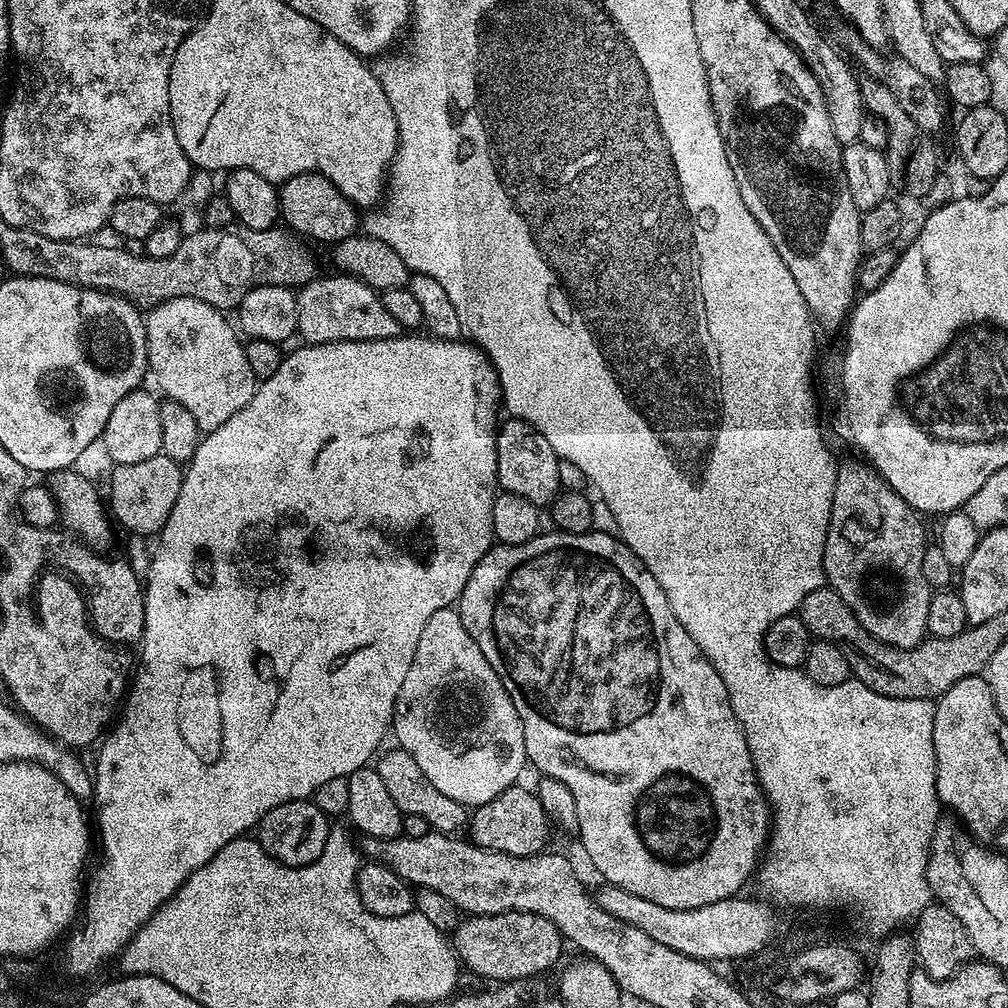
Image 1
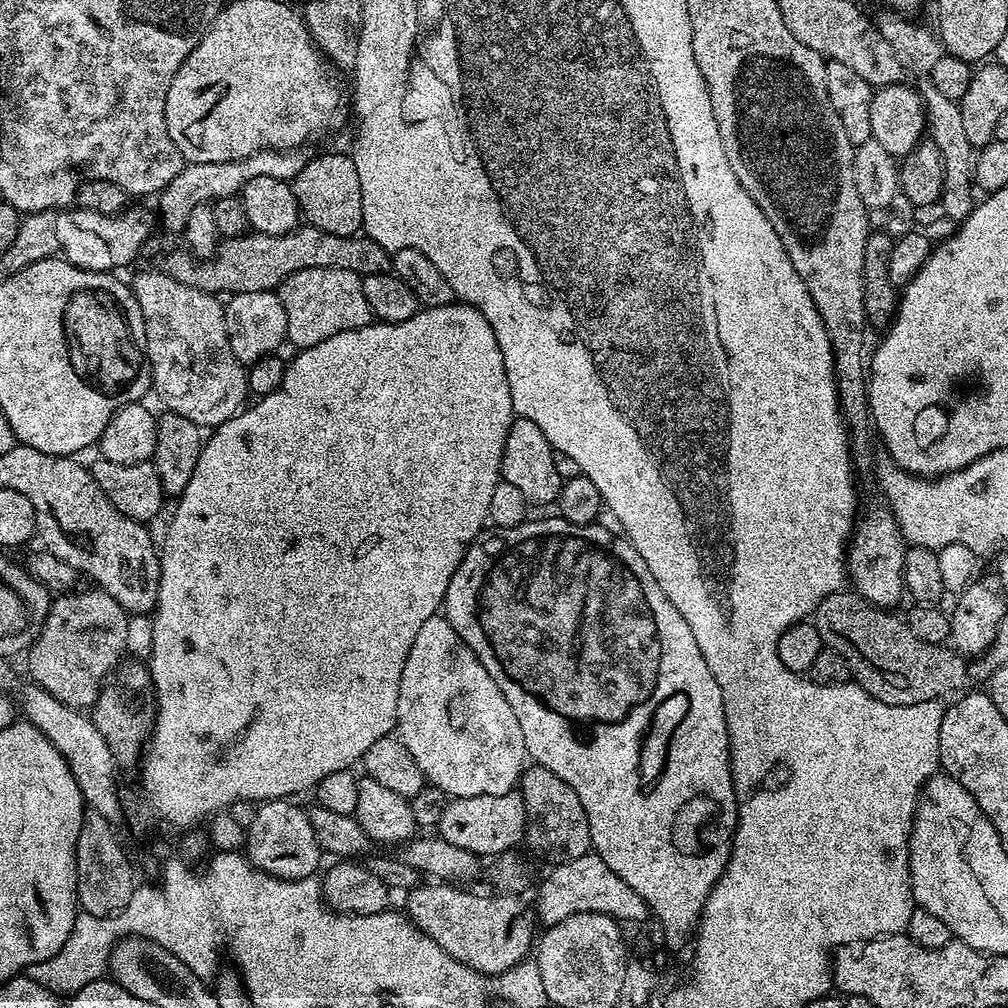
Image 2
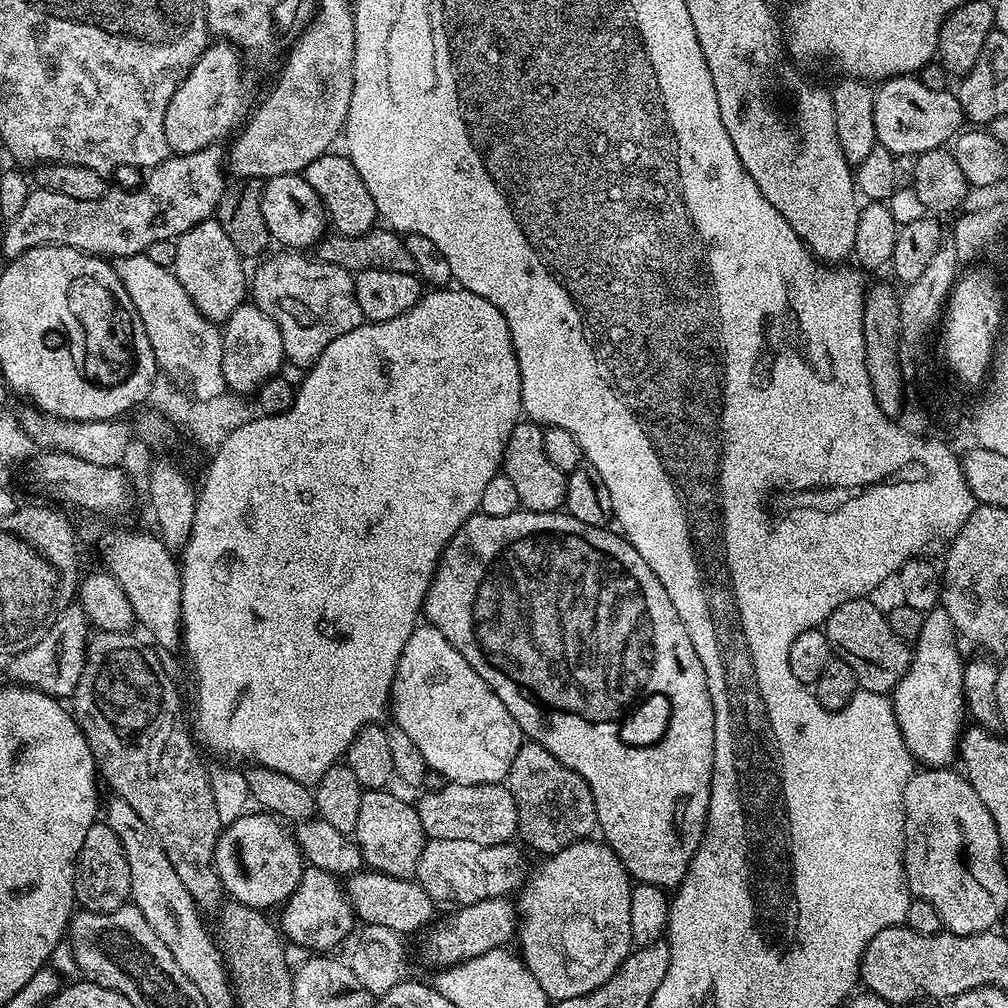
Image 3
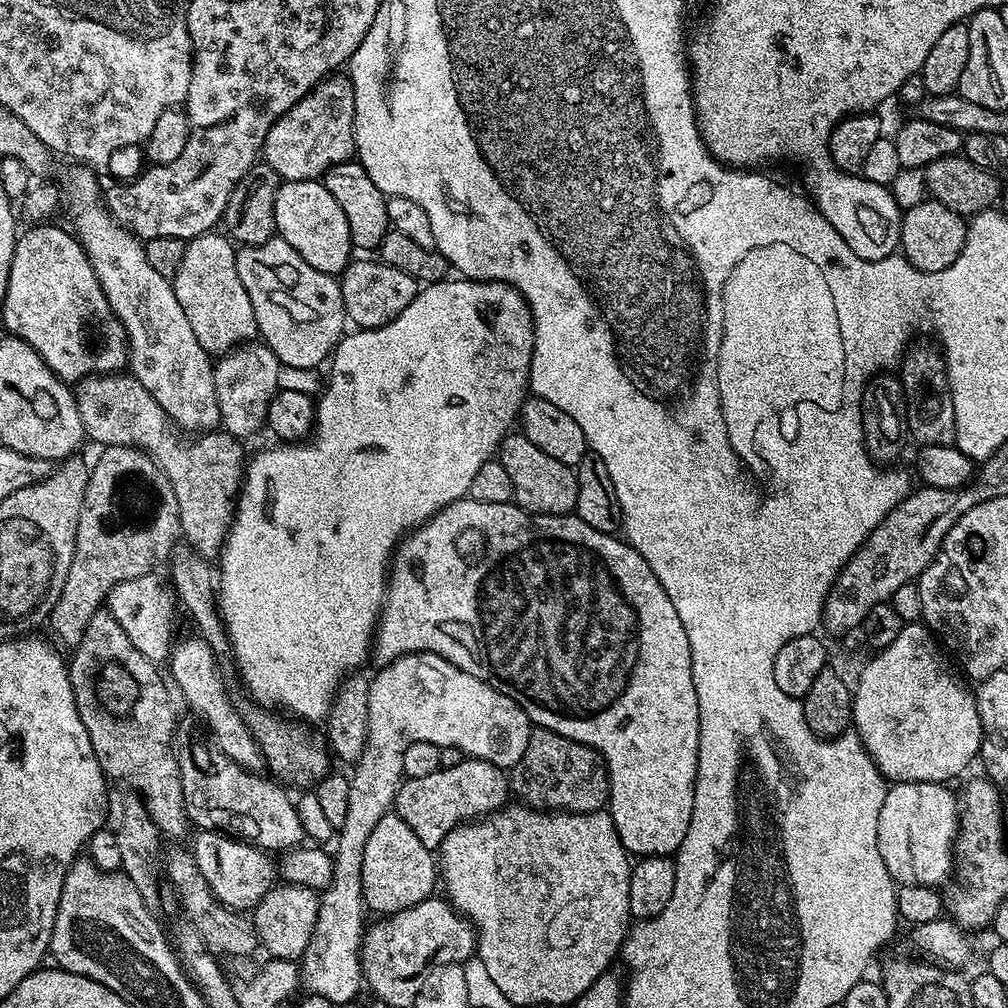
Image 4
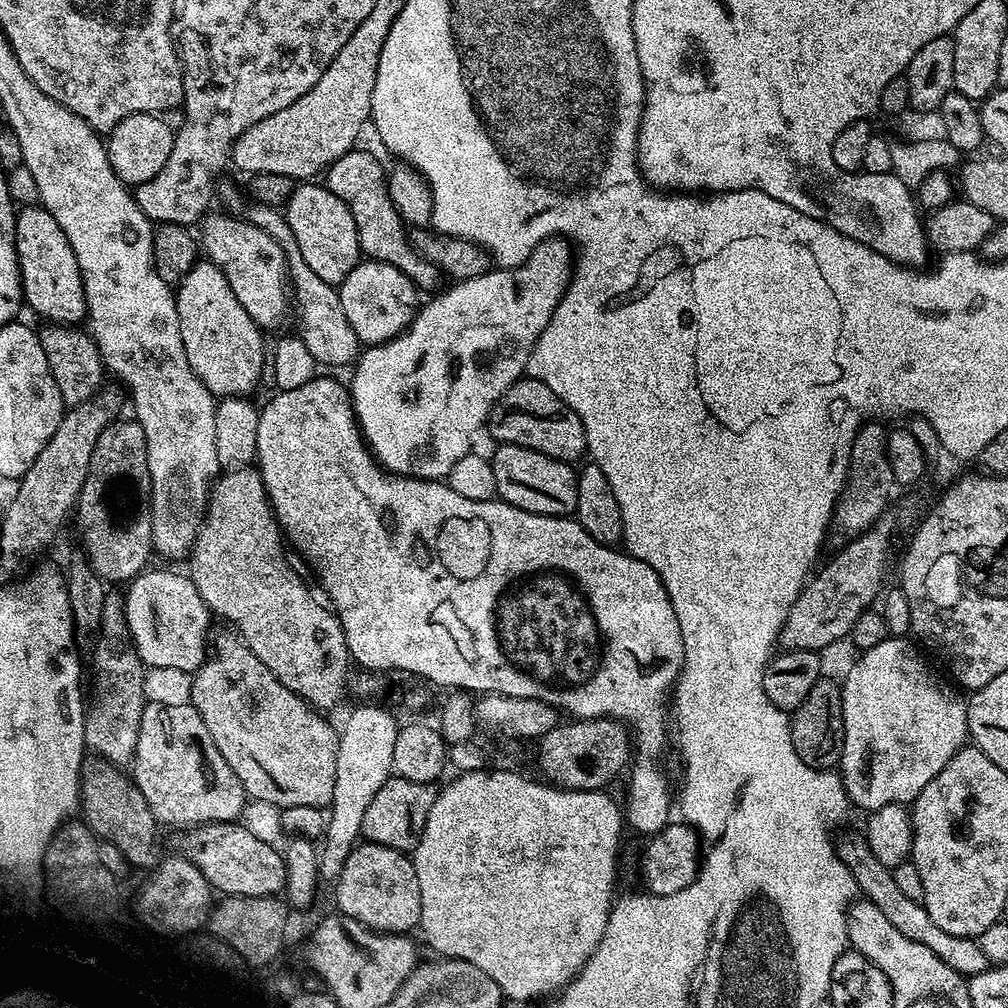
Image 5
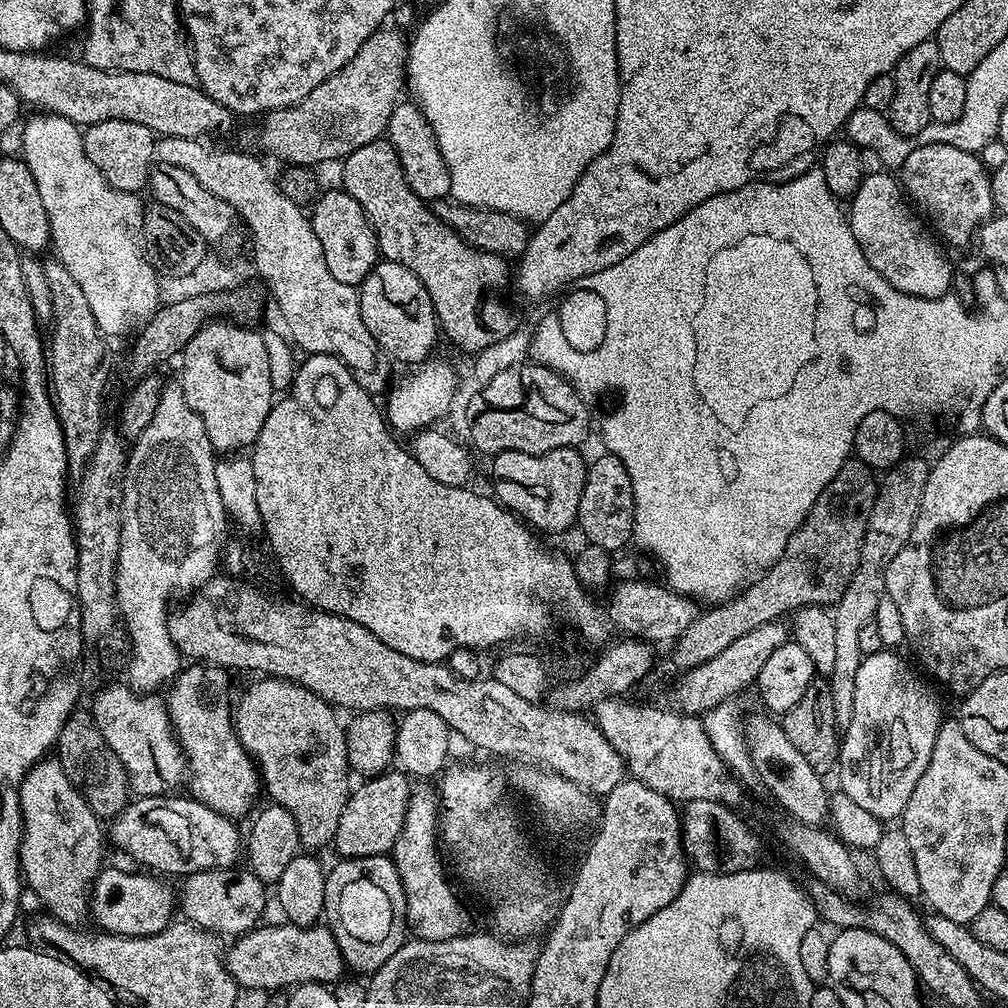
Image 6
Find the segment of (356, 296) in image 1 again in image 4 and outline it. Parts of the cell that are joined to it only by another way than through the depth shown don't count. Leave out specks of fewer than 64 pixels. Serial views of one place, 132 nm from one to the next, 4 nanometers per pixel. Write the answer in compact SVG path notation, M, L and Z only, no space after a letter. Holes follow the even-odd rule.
M273 238L258 246L240 246L236 248L236 266L246 294L250 294L250 306L254 306L254 318L259 339L268 347L281 365L288 368L316 368L331 357L335 347L345 335L346 317L342 290L337 277L322 270L314 270L306 258L298 254L284 240Z

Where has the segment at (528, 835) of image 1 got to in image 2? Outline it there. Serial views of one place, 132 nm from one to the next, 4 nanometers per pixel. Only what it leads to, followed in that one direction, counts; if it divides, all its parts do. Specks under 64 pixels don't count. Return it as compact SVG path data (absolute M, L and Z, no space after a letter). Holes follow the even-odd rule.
M519 791L458 796L447 801L438 825L438 835L441 840L450 842L450 846L470 850L477 858L496 858L503 852L513 851L517 847L515 844L524 840L527 825L526 806Z

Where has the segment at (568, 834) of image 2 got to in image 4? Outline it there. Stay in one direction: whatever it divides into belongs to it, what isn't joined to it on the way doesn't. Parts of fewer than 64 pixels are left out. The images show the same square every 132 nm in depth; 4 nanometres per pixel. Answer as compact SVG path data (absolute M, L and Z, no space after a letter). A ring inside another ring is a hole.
M533 727L522 758L510 769L510 788L527 807L550 812L599 812L608 802L608 771L600 753L582 742Z

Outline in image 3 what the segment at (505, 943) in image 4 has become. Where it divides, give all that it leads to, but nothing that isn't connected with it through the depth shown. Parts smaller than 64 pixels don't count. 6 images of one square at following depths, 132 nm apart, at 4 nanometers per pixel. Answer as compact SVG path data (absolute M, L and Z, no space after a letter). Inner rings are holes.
M596 838L579 840L541 860L544 861L536 869L533 867L527 873L526 879L518 892L518 896L520 896L518 912L522 917L522 923L518 928L518 941L520 940L521 946L524 947L522 962L530 970L530 974L534 974L534 978L538 978L538 986L542 986L542 990L546 990L549 1001L555 1002L566 998L589 996L591 992L598 990L598 986L605 984L619 970L621 962L629 959L630 953L633 951L634 945L630 934L630 898L632 897L633 881L630 879L628 871L622 866L618 854L614 854L610 845Z

